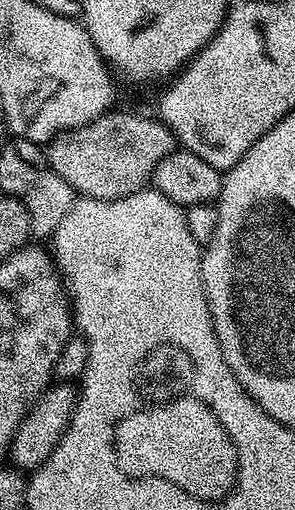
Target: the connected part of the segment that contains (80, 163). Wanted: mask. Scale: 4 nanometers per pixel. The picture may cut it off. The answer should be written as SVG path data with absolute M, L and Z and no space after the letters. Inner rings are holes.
M112 110L80 128L61 132L45 148L50 171L61 174L80 197L116 200L144 191L151 184L157 162L176 151L177 141L170 128L158 118L150 120L135 112Z

